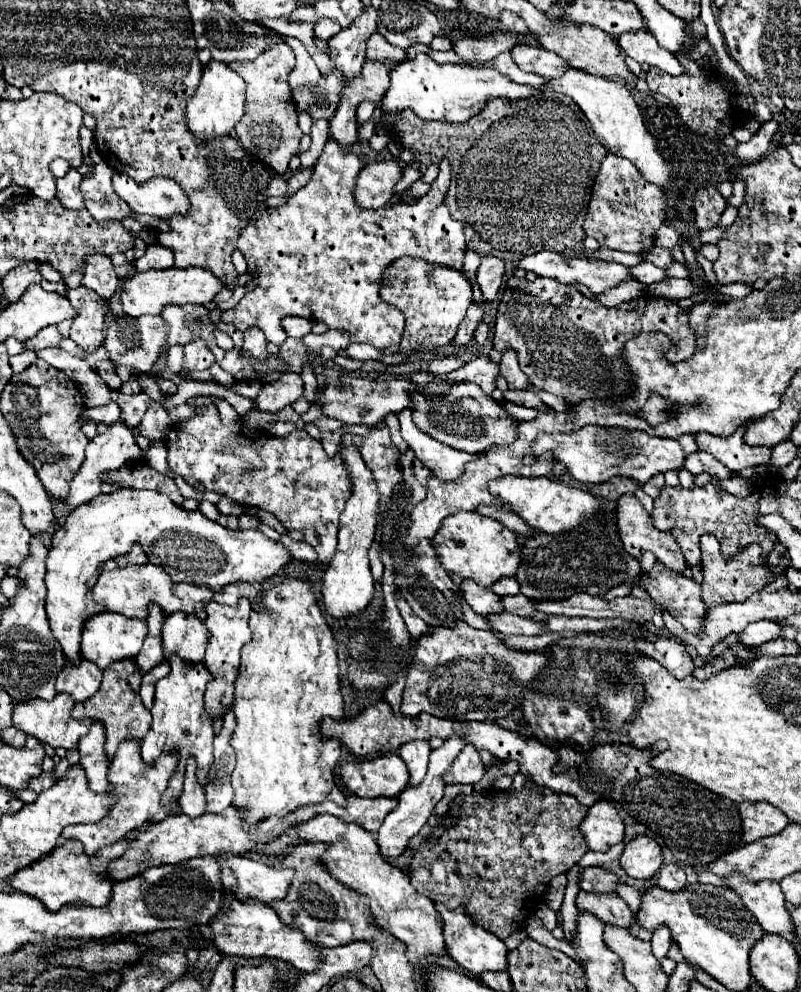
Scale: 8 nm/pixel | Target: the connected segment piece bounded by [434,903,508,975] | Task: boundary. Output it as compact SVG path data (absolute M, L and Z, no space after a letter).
M434 903L434 905L436 905L436 911L440 913L440 919L442 919L442 925L444 925L444 943L446 943L448 955L460 967L464 967L472 975L482 975L486 971L506 971L506 955L508 955L508 949L506 949L506 945L504 945L502 939L498 939L496 935L492 935L486 929L478 927L470 919L470 915L464 909L464 905L456 907L454 911L446 909L442 903Z

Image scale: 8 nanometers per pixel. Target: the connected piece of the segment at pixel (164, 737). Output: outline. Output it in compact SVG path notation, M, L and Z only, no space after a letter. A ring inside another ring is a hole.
M178 657L168 659L172 671L168 677L160 679L156 683L156 699L152 707L152 725L147 735L142 739L140 755L146 765L152 765L162 753L176 751L180 753L180 761L176 767L176 773L170 777L168 783L168 793L162 795L162 807L172 809L182 795L182 781L184 781L184 765L188 757L196 759L196 779L200 785L208 783L208 771L213 765L213 739L215 737L212 731L212 721L208 719L204 711L204 691L206 683L210 681L210 673L202 663L198 665L186 665ZM212 731L212 732L207 732Z

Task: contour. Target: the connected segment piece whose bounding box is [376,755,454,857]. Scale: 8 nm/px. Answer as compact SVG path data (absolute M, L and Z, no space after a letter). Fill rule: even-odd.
M430 755L430 763L428 763L428 773L424 777L424 781L418 785L418 787L406 787L402 793L400 793L400 803L394 811L390 811L390 815L386 815L386 819L382 821L380 829L378 829L378 835L376 835L376 843L378 843L378 849L380 849L380 855L382 857L400 857L410 839L414 835L418 835L418 831L426 825L426 821L430 819L430 815L434 813L434 807L436 803L442 799L444 795L444 781L442 781L442 773L446 769L450 769L452 765L452 757L446 757L446 755Z

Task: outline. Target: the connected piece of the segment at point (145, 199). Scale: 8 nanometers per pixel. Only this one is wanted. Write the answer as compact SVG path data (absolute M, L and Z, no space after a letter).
M114 173L116 193L130 205L132 211L152 215L158 219L170 219L172 215L186 215L190 201L184 189L166 177L154 177L138 185L124 173Z

